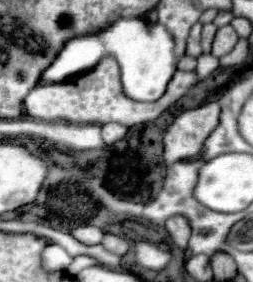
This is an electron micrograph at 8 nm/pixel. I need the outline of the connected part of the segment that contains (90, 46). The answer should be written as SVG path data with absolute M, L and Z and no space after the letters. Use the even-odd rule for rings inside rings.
M121 18L111 24L107 30L85 36L79 40L71 40L63 52L59 52L57 60L43 72L45 82L63 82L63 58L79 56L79 52L95 52L95 58L113 56L121 68L121 86L123 92L131 100L139 102L155 102L163 96L167 82L175 72L175 56L173 56L173 38L161 24L149 24L145 18ZM95 42L95 44L93 44Z

